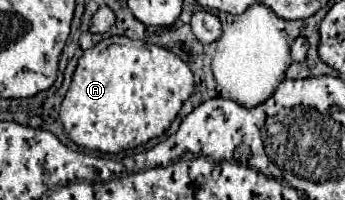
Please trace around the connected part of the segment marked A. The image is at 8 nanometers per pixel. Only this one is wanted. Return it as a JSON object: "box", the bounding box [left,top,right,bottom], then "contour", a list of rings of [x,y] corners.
{"box":[60,37,194,153],"contour":[[[108,37],[98,45],[84,51],[80,57],[72,85],[60,107],[60,123],[66,135],[82,149],[94,149],[102,153],[120,153],[148,143],[160,137],[176,119],[182,103],[194,91],[194,77],[190,67],[172,51],[146,41],[134,41],[128,37]]]}

